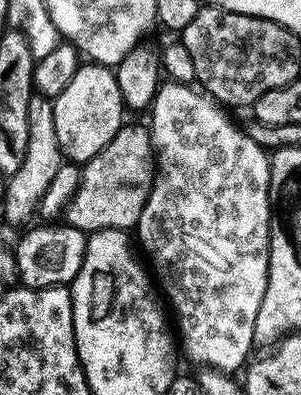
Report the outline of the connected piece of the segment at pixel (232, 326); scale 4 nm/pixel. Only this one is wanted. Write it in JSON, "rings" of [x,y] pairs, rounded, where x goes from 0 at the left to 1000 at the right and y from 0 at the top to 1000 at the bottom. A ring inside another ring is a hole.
{"rings":[[[548,210],[532,218],[522,228],[522,241],[508,251],[508,263],[502,268],[502,289],[508,286],[508,316],[502,314],[502,354],[508,359],[518,397],[515,408],[528,425],[515,438],[515,456],[508,463],[508,481],[495,486],[495,499],[482,509],[482,522],[475,524],[475,534],[462,544],[462,554],[455,557],[449,572],[449,600],[455,590],[455,600],[468,608],[468,620],[482,628],[482,641],[495,648],[492,668],[502,673],[508,668],[505,689],[515,694],[522,689],[522,701],[535,709],[535,722],[548,729],[545,749],[555,754],[561,749],[561,762],[575,770],[575,782],[588,790],[588,823],[601,830],[601,853],[595,843],[595,873],[615,881],[615,894],[631,904],[635,911],[645,914],[654,924],[681,924],[668,929],[691,929],[708,939],[731,939],[754,947],[771,947],[777,942],[774,934],[787,934],[801,922],[811,927],[817,922],[814,901],[824,899],[827,889],[844,881],[837,863],[837,838],[847,833],[847,803],[850,790],[860,787],[860,767],[874,762],[877,732],[887,727],[890,716],[890,681],[894,681],[894,410],[900,405],[897,390],[884,385],[884,380],[870,377],[864,367],[847,365],[827,347],[824,339],[801,324],[801,329],[784,327],[781,319],[771,316],[767,309],[754,306],[741,289],[731,286],[738,278],[724,273],[718,263],[708,263],[684,243],[668,241],[671,246],[651,246],[648,238],[628,228],[631,218],[615,210]]]}

